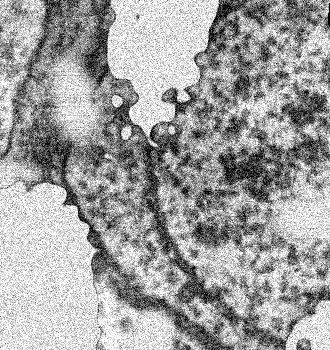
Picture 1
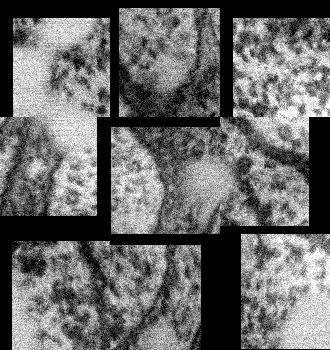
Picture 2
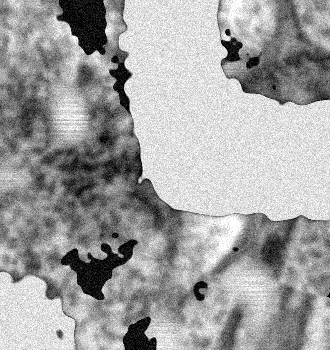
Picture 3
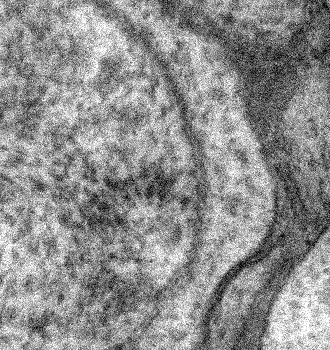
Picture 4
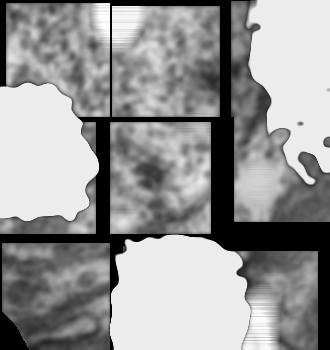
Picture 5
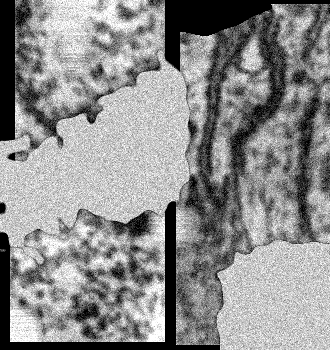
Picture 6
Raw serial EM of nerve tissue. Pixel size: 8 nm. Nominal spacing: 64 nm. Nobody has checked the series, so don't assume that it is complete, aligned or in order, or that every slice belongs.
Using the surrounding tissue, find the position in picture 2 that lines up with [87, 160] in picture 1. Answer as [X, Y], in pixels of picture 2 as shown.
[137, 205]

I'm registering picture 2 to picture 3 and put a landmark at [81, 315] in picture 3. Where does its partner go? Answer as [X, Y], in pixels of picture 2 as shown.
[81, 97]

